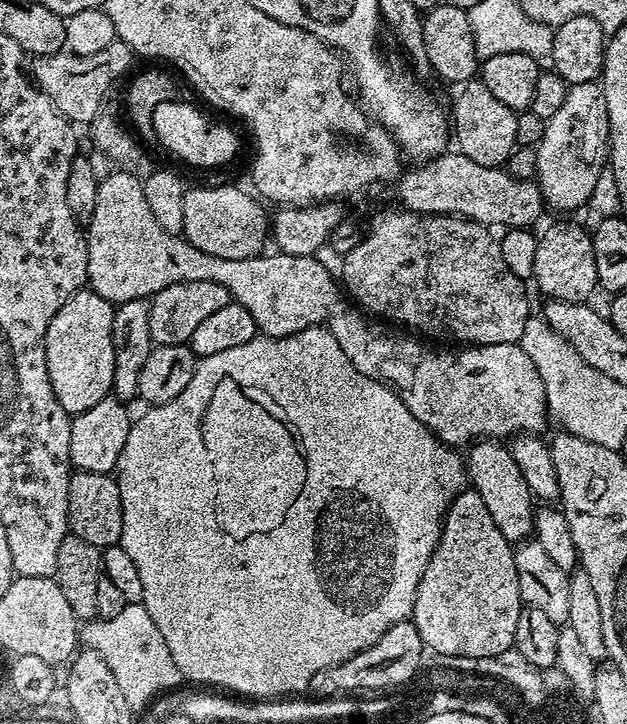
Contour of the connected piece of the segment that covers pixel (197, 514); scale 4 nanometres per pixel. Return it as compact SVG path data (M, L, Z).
M313 326L293 336L260 334L256 339L246 342L246 346L233 346L230 350L222 350L222 354L210 354L203 357L197 363L194 378L190 378L190 386L186 386L186 390L182 390L182 394L178 394L178 398L165 404L149 407L144 411L148 412L142 413L137 420L135 417L131 421L126 434L126 446L122 446L122 454L114 469L114 479L120 486L120 497L122 498L122 538L119 544L124 547L126 554L130 554L134 566L138 566L138 574L142 578L144 609L148 611L150 618L154 618L158 630L166 638L166 646L170 646L170 654L178 666L181 677L188 679L189 676L190 679L197 680L196 684L200 686L217 684L220 687L216 687L217 689L227 690L229 693L239 694L244 698L280 698L285 694L300 694L307 689L310 678L314 678L314 674L318 674L318 670L332 668L335 664L341 664L350 659L354 654L374 646L374 642L378 642L378 638L382 638L382 634L390 626L411 617L416 587L424 573L425 565L428 564L429 557L432 556L433 549L436 548L444 516L448 512L449 505L452 504L452 499L465 487L466 464L461 453L460 456L456 453L459 451L440 443L430 429L422 426L422 422L418 422L418 418L414 418L414 414L410 414L410 410L406 410L406 406L391 387L366 378L366 374L358 371L350 362L350 358L346 358L346 354L342 354L342 346L338 346L338 338L334 338L334 334L330 334L327 328Z

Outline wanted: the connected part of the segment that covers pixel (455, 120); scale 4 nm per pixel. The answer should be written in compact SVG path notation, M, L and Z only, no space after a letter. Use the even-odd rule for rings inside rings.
M479 78L467 80L455 92L452 112L450 108L450 124L454 129L454 144L457 144L458 152L481 166L499 168L507 165L510 154L518 146L517 109L498 102L498 98L490 94L490 89Z

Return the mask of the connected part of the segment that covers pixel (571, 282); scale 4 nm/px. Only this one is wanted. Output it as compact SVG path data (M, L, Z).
M552 224L538 239L532 280L548 300L583 304L592 300L592 291L597 291L598 266L594 266L592 232L580 224Z

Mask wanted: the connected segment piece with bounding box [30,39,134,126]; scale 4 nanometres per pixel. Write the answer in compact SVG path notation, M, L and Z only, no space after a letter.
M116 39L110 46L96 51L94 54L74 54L62 51L49 56L37 56L31 61L30 76L37 88L54 102L54 106L65 118L72 121L73 125L91 125L92 119L102 110L100 104L104 95L112 88L112 83L131 66L134 53L126 42Z

